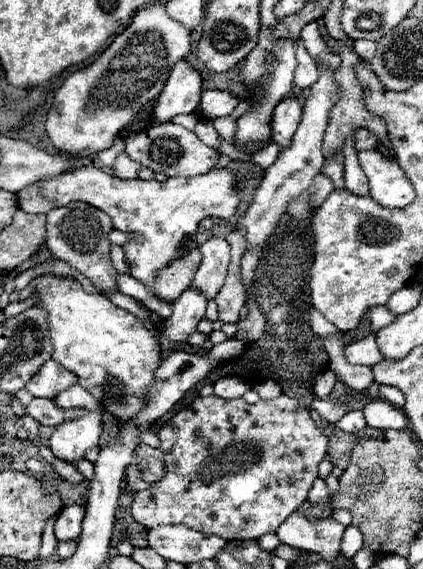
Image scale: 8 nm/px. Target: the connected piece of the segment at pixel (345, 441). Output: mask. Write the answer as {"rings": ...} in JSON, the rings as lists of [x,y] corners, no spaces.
{"rings":[[[311,410],[311,418],[317,422],[317,426],[329,436],[329,454],[333,456],[333,464],[339,466],[339,468],[347,468],[349,464],[349,458],[351,458],[351,452],[353,452],[353,446],[359,442],[359,438],[363,436],[373,436],[373,438],[381,438],[383,432],[377,432],[373,428],[365,428],[363,432],[359,434],[347,434],[343,430],[339,430],[335,424],[323,420],[315,410]]]}

